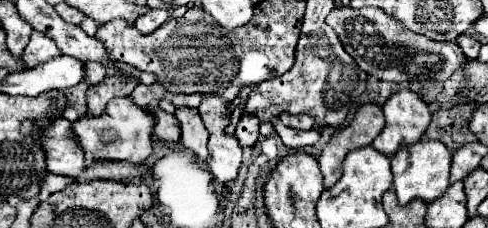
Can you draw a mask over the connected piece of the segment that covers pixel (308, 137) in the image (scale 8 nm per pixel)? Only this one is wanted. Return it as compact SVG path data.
M273 118L271 124L273 124L275 132L279 134L279 138L283 140L283 144L293 150L303 150L307 146L313 146L321 136L317 130L297 130L297 128L283 126L283 122L279 118Z

